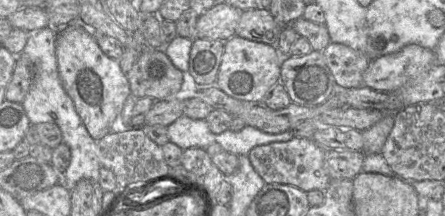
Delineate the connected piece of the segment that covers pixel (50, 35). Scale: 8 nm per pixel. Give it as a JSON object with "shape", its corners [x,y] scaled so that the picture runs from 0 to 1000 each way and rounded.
{"shape":[[[112,125],[65,144],[65,176],[45,255],[61,259],[76,292],[81,343],[70,412],[49,481],[70,579],[117,565],[137,597],[142,657],[160,694],[160,745],[142,806],[142,833],[128,852],[142,852],[160,884],[182,829],[198,829],[209,852],[220,852],[229,764],[220,736],[218,648],[200,620],[171,514],[162,454],[137,380],[126,264],[126,181],[128,153]]]}

